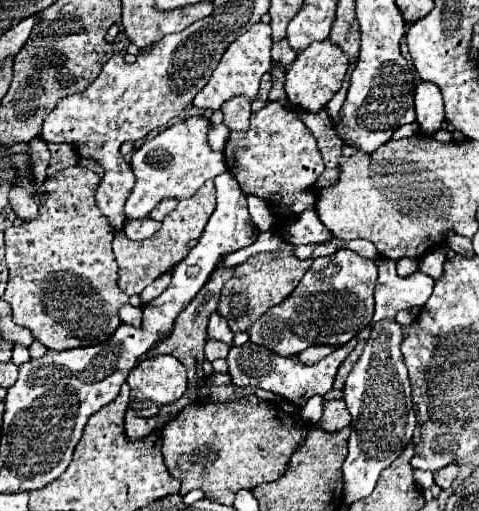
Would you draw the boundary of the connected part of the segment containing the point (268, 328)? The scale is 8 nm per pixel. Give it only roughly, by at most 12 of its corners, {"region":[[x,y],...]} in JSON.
{"region":[[353,250],[315,258],[249,330],[297,356],[343,346],[373,316],[377,266]]}

